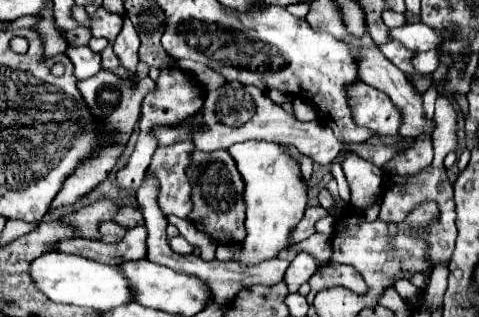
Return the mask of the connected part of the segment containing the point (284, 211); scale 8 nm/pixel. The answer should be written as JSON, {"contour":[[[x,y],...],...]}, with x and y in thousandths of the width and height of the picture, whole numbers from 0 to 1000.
{"contour":[[[522,442],[509,454],[480,461],[501,555],[509,562],[509,644],[514,644],[514,751],[501,770],[472,770],[451,782],[455,820],[493,820],[501,833],[526,839],[564,814],[576,814],[580,795],[610,782],[605,732],[610,713],[626,700],[643,644],[639,574],[626,543],[626,511],[605,492],[605,479],[576,448],[539,448]]]}

